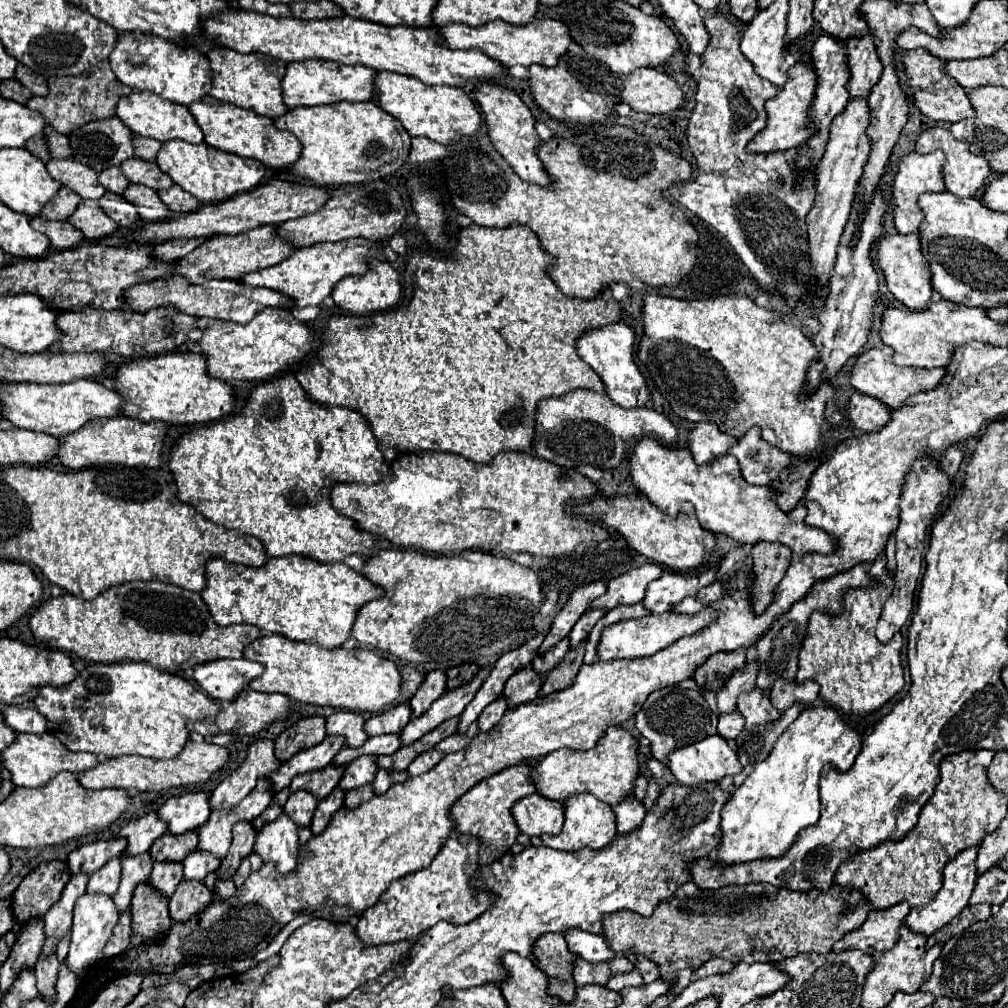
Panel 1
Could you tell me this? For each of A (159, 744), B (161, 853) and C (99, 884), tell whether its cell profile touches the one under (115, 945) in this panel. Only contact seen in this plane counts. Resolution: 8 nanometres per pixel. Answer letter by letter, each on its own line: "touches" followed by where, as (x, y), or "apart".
A: apart
B: apart
C: apart

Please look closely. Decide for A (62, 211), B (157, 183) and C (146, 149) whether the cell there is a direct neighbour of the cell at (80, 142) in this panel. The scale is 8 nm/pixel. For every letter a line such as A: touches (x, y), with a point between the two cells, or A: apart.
A: apart
B: touches (125, 159)
C: touches (132, 145)

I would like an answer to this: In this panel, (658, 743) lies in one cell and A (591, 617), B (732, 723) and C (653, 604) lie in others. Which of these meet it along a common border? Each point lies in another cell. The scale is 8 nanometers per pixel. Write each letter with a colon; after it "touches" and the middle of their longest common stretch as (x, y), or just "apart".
A: apart
B: touches (717, 723)
C: apart

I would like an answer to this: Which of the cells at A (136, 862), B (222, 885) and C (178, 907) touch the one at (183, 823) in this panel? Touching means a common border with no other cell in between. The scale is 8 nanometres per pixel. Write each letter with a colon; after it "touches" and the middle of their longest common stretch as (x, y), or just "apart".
A: apart
B: apart
C: apart

